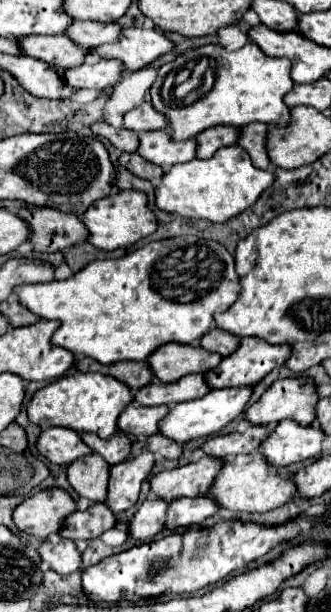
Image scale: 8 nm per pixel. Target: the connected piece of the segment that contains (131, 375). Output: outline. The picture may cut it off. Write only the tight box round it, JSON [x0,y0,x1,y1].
[106,361,154,391]

